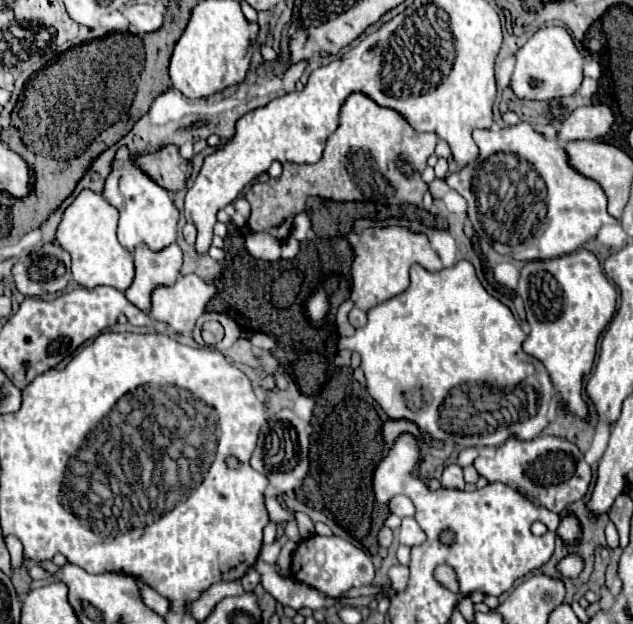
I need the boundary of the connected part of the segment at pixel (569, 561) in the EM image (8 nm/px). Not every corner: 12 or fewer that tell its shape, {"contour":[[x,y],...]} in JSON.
{"contour":[[567,555],[559,563],[563,577],[577,577],[583,561]]}

